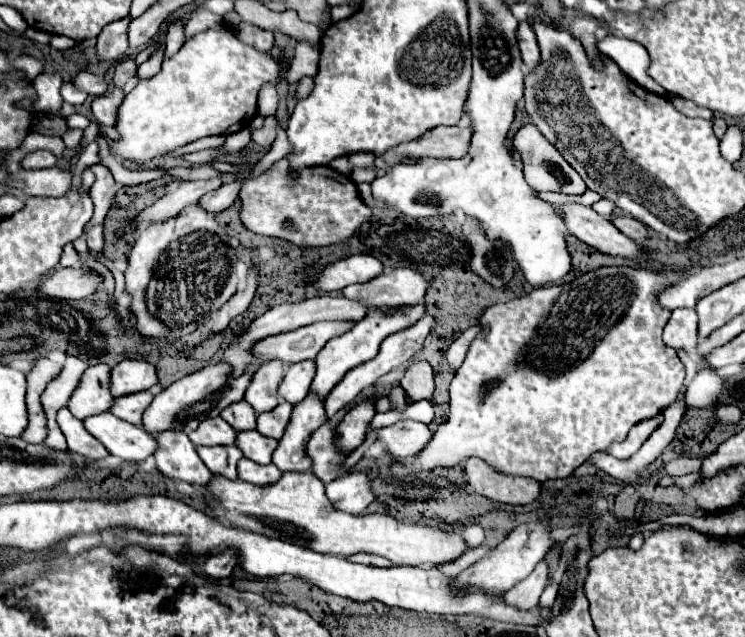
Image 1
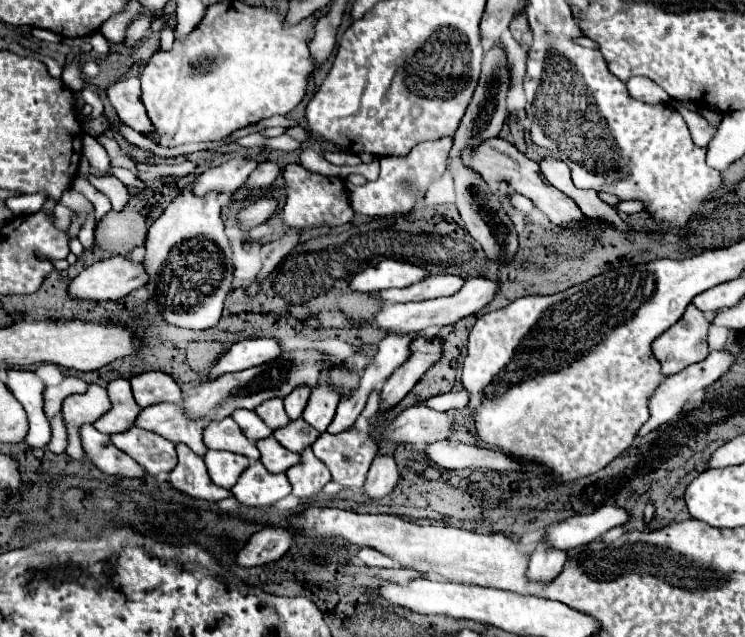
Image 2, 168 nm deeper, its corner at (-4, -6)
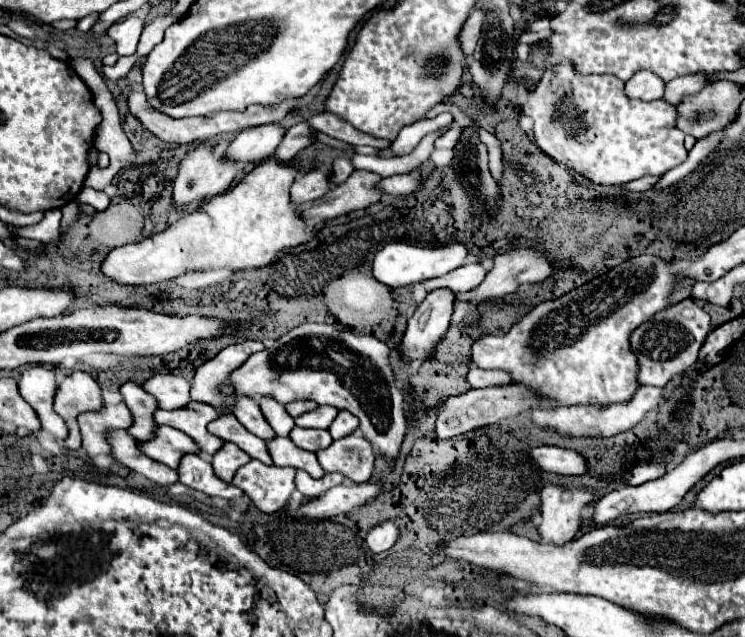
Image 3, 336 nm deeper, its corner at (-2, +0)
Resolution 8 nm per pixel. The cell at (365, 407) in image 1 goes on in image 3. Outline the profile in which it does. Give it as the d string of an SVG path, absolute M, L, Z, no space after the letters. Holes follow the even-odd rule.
M434 289L426 295L426 299L416 307L414 315L408 319L408 329L406 335L402 339L402 357L406 363L418 363L426 359L426 351L430 351L430 355L436 349L436 343L442 339L442 335L446 333L448 325L450 325L450 317L452 317L452 309L454 309L454 301L456 301L456 293L450 289Z

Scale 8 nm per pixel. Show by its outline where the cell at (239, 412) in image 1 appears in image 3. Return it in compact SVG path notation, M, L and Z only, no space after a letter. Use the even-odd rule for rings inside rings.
M238 395L236 397L236 403L234 403L234 415L236 419L254 435L258 435L260 439L264 441L270 441L276 437L274 429L268 425L268 421L264 419L262 411L260 411L260 405L256 399L250 399L250 397L244 397L244 395Z

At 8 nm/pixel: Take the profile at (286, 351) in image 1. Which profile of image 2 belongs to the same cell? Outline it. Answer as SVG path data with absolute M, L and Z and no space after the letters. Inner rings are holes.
M248 339L234 343L228 349L228 353L216 363L216 367L210 371L208 377L214 379L230 371L244 371L248 367L268 363L274 359L272 351L278 351L278 357L282 355L282 345L278 339Z

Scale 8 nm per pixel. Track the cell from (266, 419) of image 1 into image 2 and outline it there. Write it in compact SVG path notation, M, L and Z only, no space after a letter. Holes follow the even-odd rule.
M302 417L288 421L288 425L278 427L278 429L274 429L274 433L272 433L272 437L274 437L282 447L286 447L286 449L290 449L290 451L294 451L294 453L300 453L302 447L312 445L318 435L320 435L320 433L318 433L314 427L310 427Z

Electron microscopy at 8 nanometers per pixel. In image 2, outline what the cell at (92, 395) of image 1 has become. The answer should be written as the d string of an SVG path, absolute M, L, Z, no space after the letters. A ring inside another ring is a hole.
M114 379L108 383L106 387L108 397L112 407L98 417L92 425L100 431L100 433L118 433L118 431L126 431L126 427L134 425L134 419L138 415L138 411L142 411L132 397L130 391L130 381L128 379Z

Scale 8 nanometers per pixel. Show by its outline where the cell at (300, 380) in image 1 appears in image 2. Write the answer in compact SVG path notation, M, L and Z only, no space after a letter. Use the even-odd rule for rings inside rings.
M298 385L290 395L286 395L284 407L286 407L286 413L288 413L290 419L298 419L302 415L306 401L308 401L308 395L310 395L308 385Z

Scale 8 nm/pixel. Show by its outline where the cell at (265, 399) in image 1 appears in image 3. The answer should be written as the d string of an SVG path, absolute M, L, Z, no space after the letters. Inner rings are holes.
M268 395L268 397L262 397L262 399L260 399L260 409L262 409L264 417L268 419L270 427L276 431L276 435L286 437L286 435L292 431L294 419L288 417L284 405L280 405L274 397L270 397L270 395Z

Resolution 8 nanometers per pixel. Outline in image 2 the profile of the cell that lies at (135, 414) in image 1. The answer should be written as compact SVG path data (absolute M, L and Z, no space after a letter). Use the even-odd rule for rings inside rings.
M156 403L152 407L146 407L138 413L134 425L158 433L172 443L186 443L198 455L204 455L206 451L202 443L202 431L206 423L194 423L192 419L186 419L180 405Z

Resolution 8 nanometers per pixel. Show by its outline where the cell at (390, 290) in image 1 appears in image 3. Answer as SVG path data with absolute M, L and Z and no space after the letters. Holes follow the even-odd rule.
M466 263L442 277L434 277L434 279L428 279L426 281L426 289L432 291L432 289L440 289L440 287L448 287L452 289L454 293L468 293L468 289L476 289L484 277L488 275L490 267L488 265L482 265L482 263Z

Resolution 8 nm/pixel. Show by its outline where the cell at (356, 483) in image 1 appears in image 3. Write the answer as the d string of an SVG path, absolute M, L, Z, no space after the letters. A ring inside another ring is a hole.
M304 323L304 325L300 325L300 327L292 329L292 331L288 331L284 337L280 337L272 349L264 349L264 351L260 351L260 353L250 355L248 361L246 361L242 367L238 367L238 369L232 373L230 379L232 379L232 385L236 387L236 395L248 395L248 397L254 397L254 395L272 395L272 397L274 397L278 403L282 403L282 405L286 405L286 403L290 403L290 401L296 401L296 399L312 399L312 401L316 401L318 405L332 405L332 407L336 407L338 411L342 411L342 409L344 409L344 411L350 411L352 415L356 415L356 417L360 419L360 429L364 431L364 435L368 437L368 441L374 445L374 449L376 449L378 453L386 455L388 459L394 459L394 457L398 455L398 451L400 451L400 445L402 445L402 439L404 439L404 433L406 433L406 415L404 415L404 395L402 395L402 391L396 387L394 373L392 373L392 367L390 367L388 357L390 357L390 349L388 349L382 341L378 341L376 337L370 337L370 335L354 335L354 333L350 333L350 331L338 331L334 325L326 325L326 323Z

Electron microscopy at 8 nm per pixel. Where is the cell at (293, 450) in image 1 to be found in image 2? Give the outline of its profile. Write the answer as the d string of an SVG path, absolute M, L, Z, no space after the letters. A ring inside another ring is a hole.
M310 447L300 453L300 463L292 465L286 475L292 485L292 495L296 497L310 497L330 481L330 471L326 471L324 463L316 459Z

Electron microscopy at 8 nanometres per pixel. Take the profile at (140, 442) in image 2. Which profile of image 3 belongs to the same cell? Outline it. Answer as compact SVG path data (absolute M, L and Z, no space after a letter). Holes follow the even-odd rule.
M160 425L156 429L156 437L152 441L140 443L140 449L148 457L152 457L158 463L168 465L170 469L178 469L184 455L200 453L200 447L196 445L196 441L192 437L188 437L186 433L180 433L172 427L166 427L166 425Z

